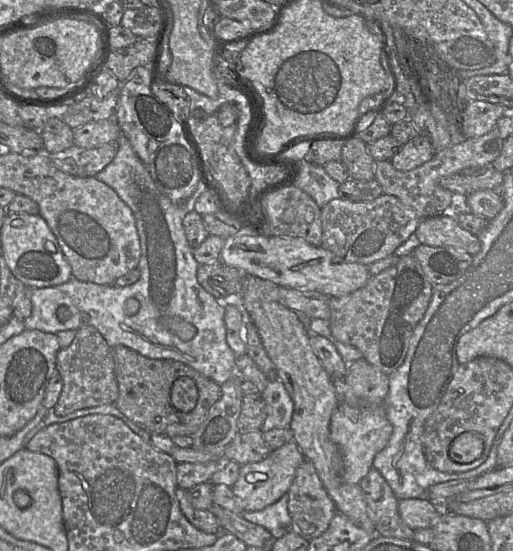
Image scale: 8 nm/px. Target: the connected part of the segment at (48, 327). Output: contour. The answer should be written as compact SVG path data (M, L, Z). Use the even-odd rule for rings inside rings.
M123 135L118 139L116 156L95 178L111 187L133 213L141 248L138 265L140 277L135 283L123 287L71 278L61 285L30 289L32 313L23 321L25 329L57 334L60 331L76 331L84 325L90 325L98 330L111 348L123 345L147 358L180 361L222 386L237 375L237 356L226 341L225 304L208 293L198 282L197 270L200 265L194 258L183 227L183 219L194 211L194 204L200 192L195 192L184 203L171 201L156 187L147 168ZM61 306L66 306L70 311L70 317L65 321L57 317L57 310Z

